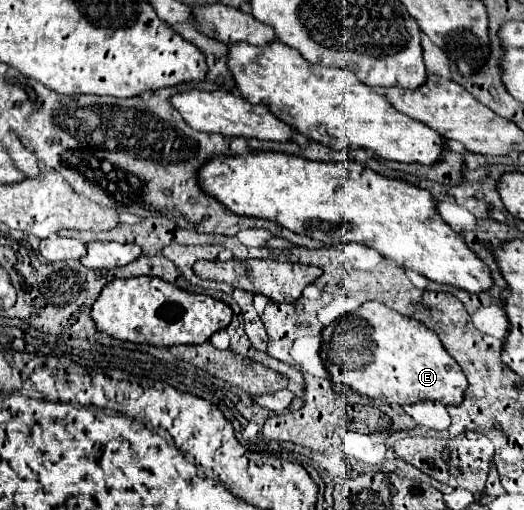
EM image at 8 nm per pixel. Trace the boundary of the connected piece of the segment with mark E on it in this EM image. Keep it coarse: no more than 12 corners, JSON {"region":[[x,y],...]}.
{"region":[[379,301],[325,327],[337,391],[459,405],[437,333]]}

